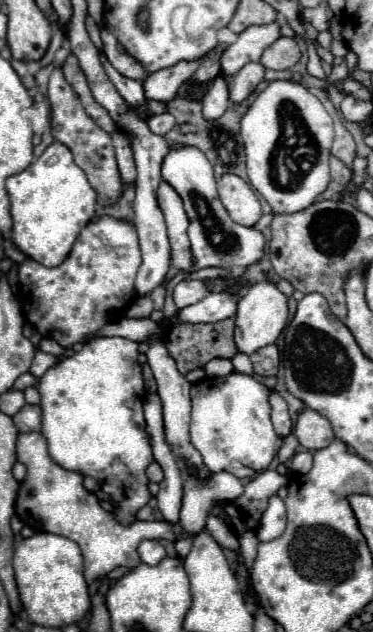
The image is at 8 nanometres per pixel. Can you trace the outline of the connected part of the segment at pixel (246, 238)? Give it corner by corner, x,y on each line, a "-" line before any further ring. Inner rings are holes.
190,146
170,148
162,164
162,178
180,194
184,202
184,210
190,220
188,238
190,238
192,254
196,258
196,268
220,266
226,270
242,270
262,260
264,246
266,246
264,234
252,226
236,224
228,216
216,192
216,180
214,180
212,166
200,150
194,150

